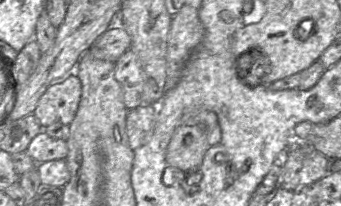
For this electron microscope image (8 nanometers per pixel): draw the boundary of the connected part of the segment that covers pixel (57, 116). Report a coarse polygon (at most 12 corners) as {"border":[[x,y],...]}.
{"border":[[73,71],[46,89],[33,115],[70,125],[81,81]]}

